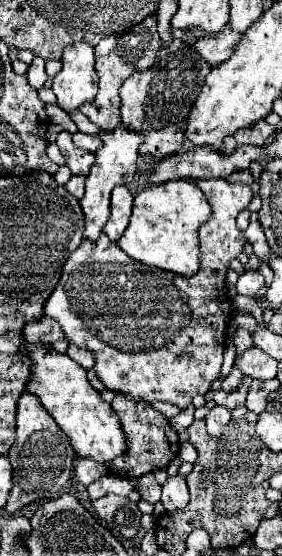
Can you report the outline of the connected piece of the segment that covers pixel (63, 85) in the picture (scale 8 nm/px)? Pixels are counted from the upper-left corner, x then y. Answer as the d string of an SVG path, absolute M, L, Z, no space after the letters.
M87 41L71 43L63 49L63 69L53 79L57 105L63 111L79 109L81 103L91 101L97 93L95 47Z

